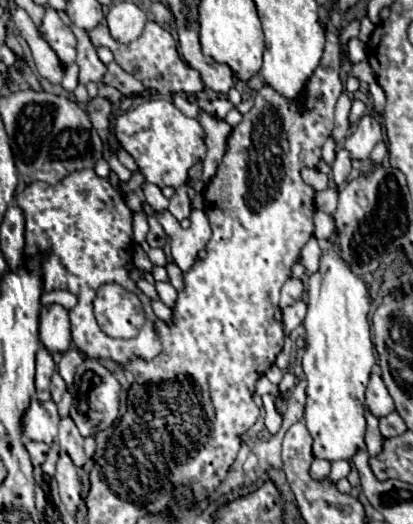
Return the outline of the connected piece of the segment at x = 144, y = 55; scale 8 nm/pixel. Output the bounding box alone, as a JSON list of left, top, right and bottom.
[90,20,206,96]

